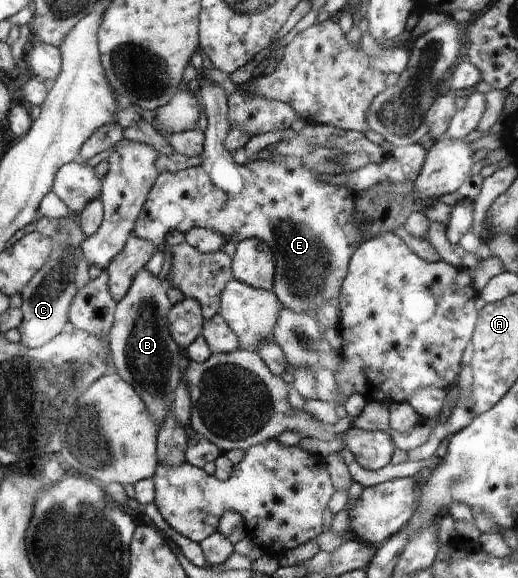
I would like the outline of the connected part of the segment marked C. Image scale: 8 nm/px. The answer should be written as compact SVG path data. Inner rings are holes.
M71 214L66 219L57 219L59 221L58 231L49 237L53 248L48 262L33 275L31 280L27 281L26 286L20 292L23 299L23 305L20 308L22 321L17 329L21 334L20 343L27 348L34 349L43 346L55 338L69 322L70 304L77 292L74 281L75 253L81 250L81 241L85 239L81 227L75 224L75 217L75 214Z

